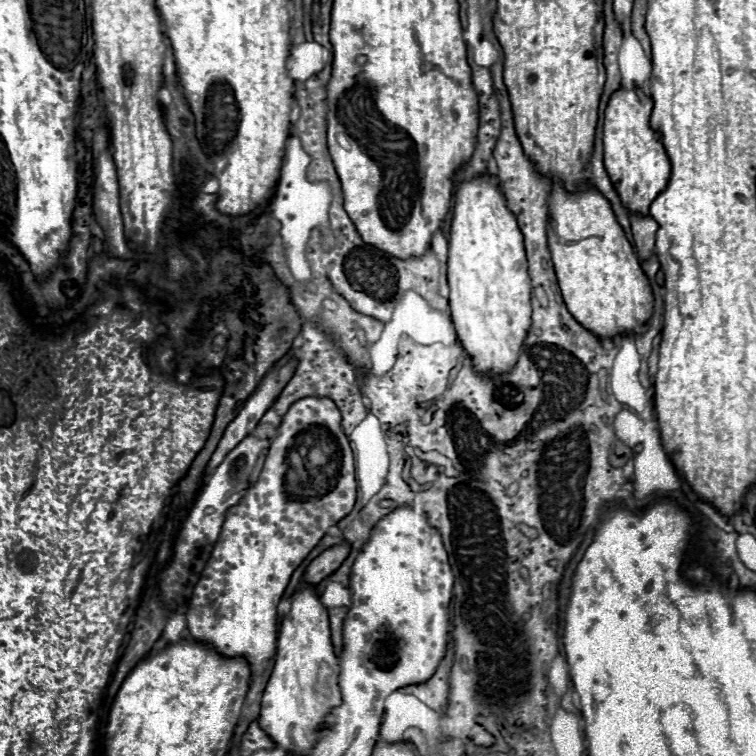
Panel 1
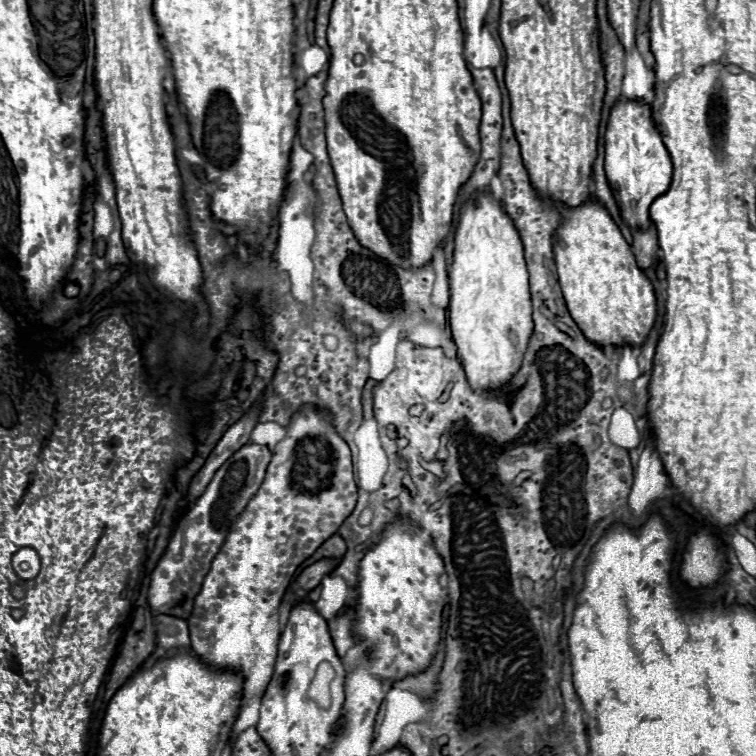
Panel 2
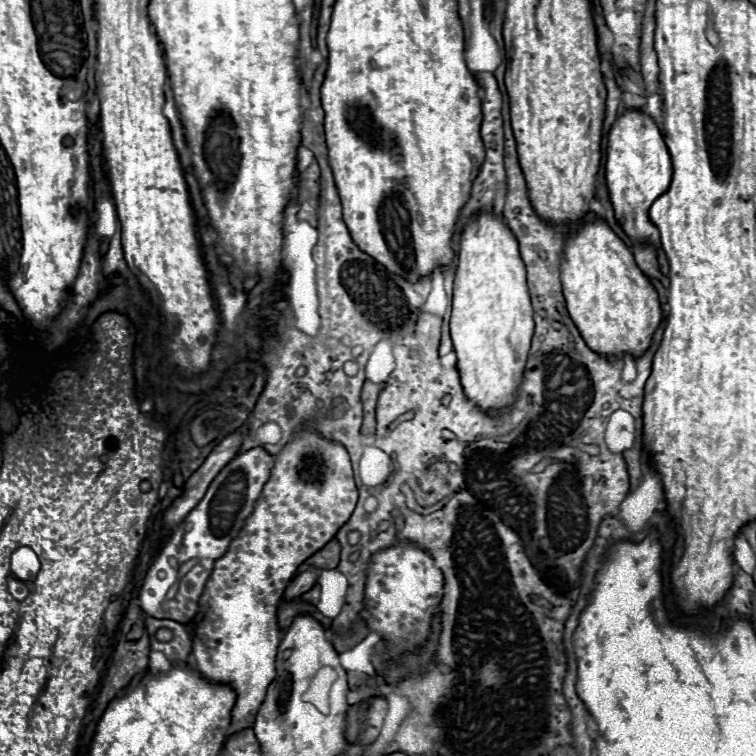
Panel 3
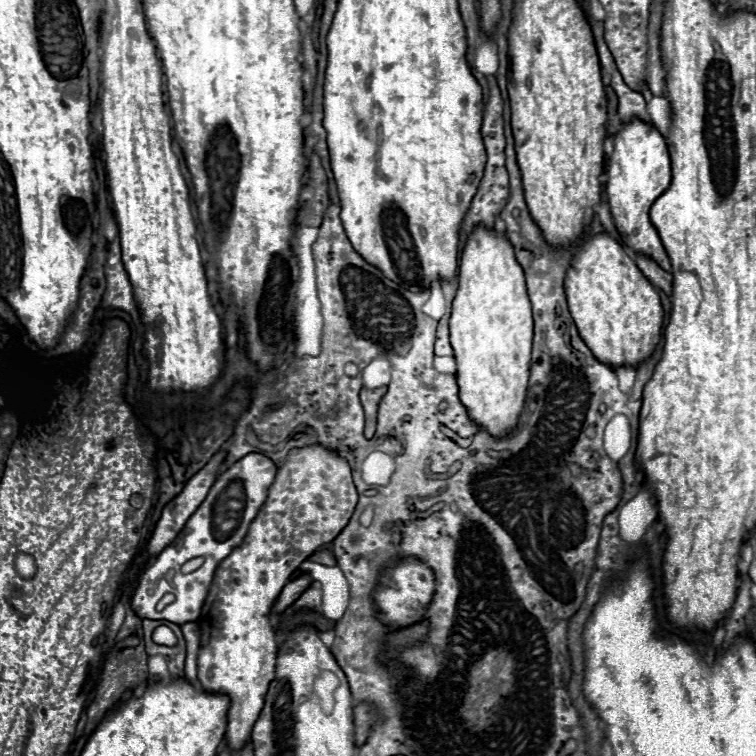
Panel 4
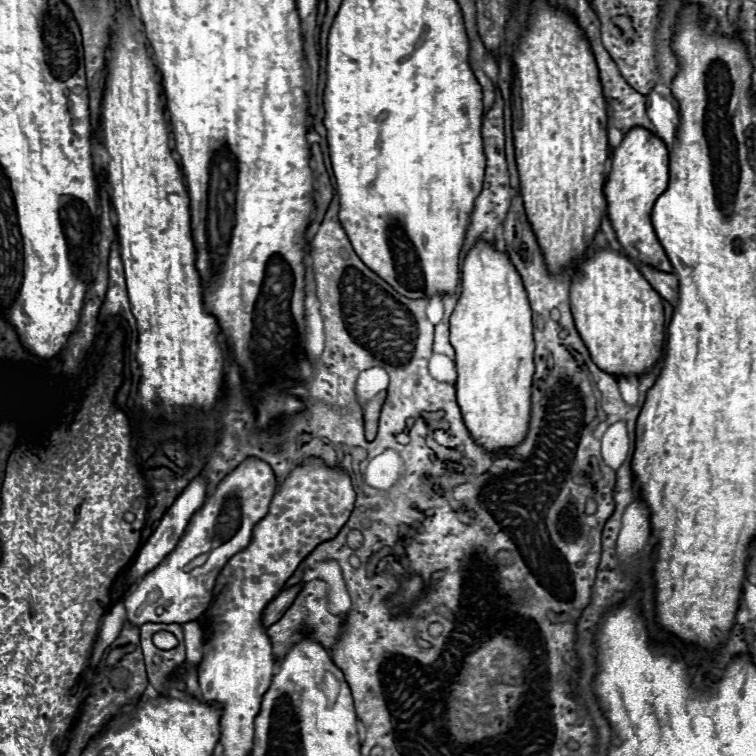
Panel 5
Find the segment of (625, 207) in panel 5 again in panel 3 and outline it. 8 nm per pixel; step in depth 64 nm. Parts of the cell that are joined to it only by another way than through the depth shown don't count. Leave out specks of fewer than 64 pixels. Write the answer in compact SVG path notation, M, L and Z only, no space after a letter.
M620 108L618 116L608 132L608 150L606 150L606 184L608 184L608 192L610 192L610 200L614 206L614 214L616 220L620 222L620 226L624 228L624 232L634 240L634 242L652 242L658 248L658 262L660 262L660 270L662 274L668 272L668 260L660 248L660 236L658 236L658 228L650 222L648 216L648 208L652 206L652 202L656 200L656 196L662 196L668 190L668 184L672 180L672 162L670 162L670 154L668 148L662 140L660 128L656 126L656 122L644 112L644 110L632 110L632 108Z

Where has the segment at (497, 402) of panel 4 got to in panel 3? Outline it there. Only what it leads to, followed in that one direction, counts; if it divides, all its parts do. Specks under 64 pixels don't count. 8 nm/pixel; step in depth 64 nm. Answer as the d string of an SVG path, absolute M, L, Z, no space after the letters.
M480 210L470 216L460 234L450 334L466 396L482 410L514 404L530 352L534 320L518 240L506 220L492 210Z

